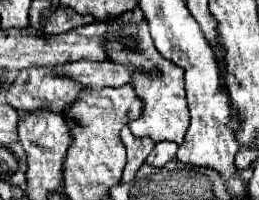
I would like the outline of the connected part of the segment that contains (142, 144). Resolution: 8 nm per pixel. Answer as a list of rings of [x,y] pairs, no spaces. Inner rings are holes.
[[[127,125],[121,129],[119,137],[121,137],[121,141],[123,141],[125,149],[127,149],[127,167],[125,167],[125,171],[123,171],[121,183],[129,183],[129,181],[135,177],[135,173],[139,171],[139,167],[145,163],[147,155],[149,155],[151,149],[155,147],[155,143],[149,141],[149,137],[139,137],[139,139],[137,139]]]

